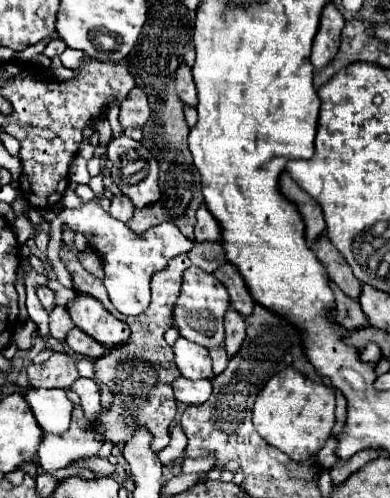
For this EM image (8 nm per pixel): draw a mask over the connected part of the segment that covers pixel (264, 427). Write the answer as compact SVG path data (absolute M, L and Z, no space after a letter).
M282 370L274 378L270 378L268 384L260 390L252 409L252 422L255 430L268 444L276 446L292 460L302 462L314 456L330 436L330 430L334 426L334 392L328 386L302 376L298 370Z

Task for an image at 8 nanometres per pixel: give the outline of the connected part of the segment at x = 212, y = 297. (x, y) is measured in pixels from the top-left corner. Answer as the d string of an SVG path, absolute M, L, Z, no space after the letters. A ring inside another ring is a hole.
M190 266L182 276L182 290L178 302L174 306L174 326L188 340L206 346L206 348L222 348L224 346L224 312L230 306L230 296L226 294L226 286L218 282L212 274Z

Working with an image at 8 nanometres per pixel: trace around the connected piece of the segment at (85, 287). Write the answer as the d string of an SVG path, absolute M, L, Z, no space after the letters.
M60 252L60 258L64 260L66 268L70 270L72 274L72 280L74 280L74 290L78 292L84 292L84 294L92 294L94 298L98 298L102 304L108 304L110 298L106 296L106 288L102 284L102 280L94 278L90 272L86 272L80 262L76 260L76 256L72 252Z

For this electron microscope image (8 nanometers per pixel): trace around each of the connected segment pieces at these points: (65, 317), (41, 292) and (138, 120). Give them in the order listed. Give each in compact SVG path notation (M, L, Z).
M56 306L50 312L50 334L58 340L66 340L66 334L70 328L74 328L74 322L72 322L68 310L64 306Z
M38 286L38 288L36 288L36 296L38 296L40 304L42 304L42 306L44 306L48 312L54 308L56 296L54 296L54 292L52 292L48 286Z
M138 86L128 94L128 100L122 102L120 106L120 124L124 128L144 128L144 124L148 122L152 110L150 110L150 102L146 98L144 90Z

